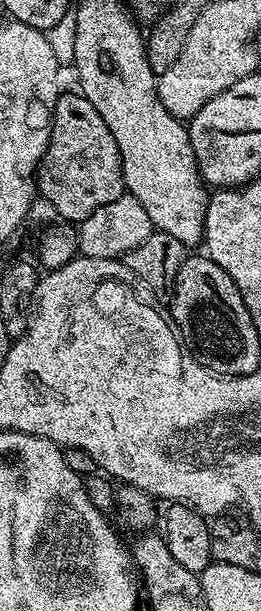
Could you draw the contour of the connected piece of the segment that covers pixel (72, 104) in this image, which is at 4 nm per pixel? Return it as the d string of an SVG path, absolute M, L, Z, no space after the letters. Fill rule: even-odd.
M63 92L52 107L50 141L38 162L36 189L64 220L81 223L92 211L123 197L124 186L120 151L108 123L81 92L73 92Z

